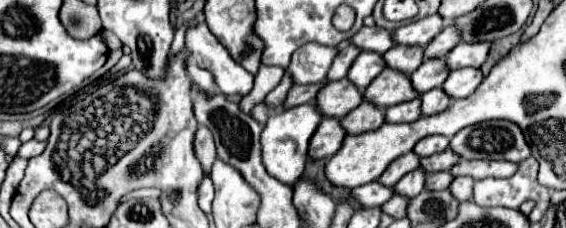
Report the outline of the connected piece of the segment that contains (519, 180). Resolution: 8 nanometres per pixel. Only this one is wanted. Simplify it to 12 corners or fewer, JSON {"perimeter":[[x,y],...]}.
{"perimeter":[[537,159],[519,163],[507,179],[481,179],[473,201],[519,209],[527,199],[547,201],[537,183]]}

